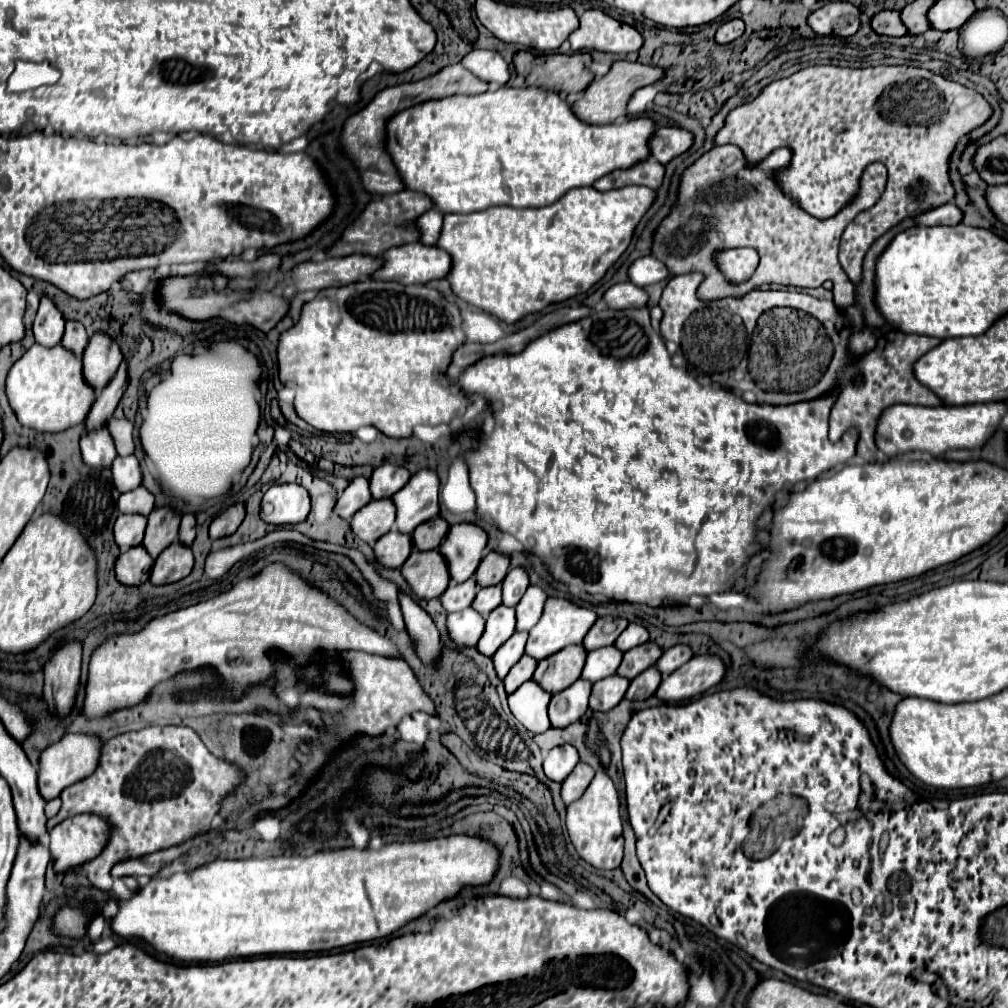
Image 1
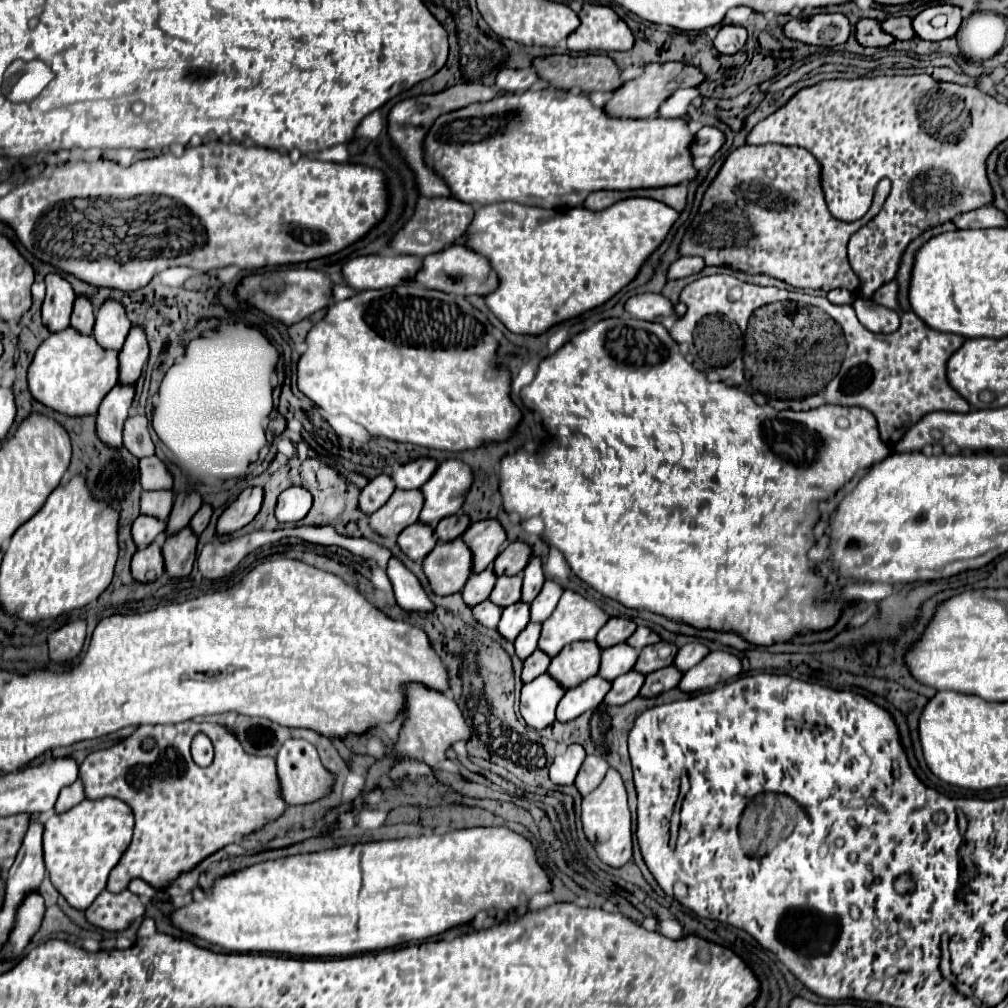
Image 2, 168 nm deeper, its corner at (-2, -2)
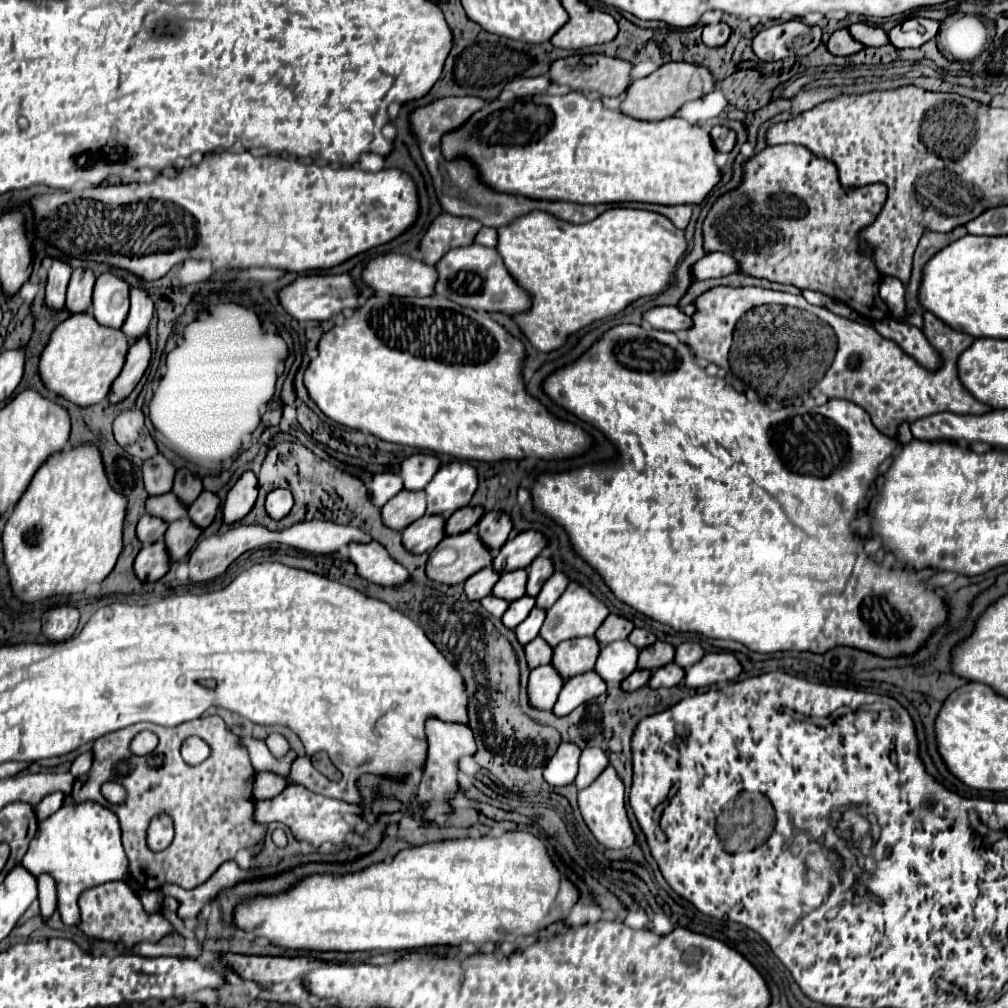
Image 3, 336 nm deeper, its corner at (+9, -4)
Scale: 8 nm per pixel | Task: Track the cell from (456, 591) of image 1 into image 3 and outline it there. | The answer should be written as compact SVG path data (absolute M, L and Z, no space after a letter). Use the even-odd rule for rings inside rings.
M486 566L464 582L464 594L470 600L482 600L482 596L488 596L492 592L492 586L498 582L498 578L500 574L494 572L492 566Z

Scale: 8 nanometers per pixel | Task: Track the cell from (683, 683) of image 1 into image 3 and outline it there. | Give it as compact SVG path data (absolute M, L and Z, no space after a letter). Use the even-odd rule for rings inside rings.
M710 652L704 654L700 662L686 668L684 686L686 688L704 688L716 682L730 682L742 672L740 662L730 652Z

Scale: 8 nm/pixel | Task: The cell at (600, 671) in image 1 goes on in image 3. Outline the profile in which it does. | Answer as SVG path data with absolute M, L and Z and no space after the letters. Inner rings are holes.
M620 640L600 650L594 670L606 682L622 682L636 670L636 660L638 648L632 646L628 640Z

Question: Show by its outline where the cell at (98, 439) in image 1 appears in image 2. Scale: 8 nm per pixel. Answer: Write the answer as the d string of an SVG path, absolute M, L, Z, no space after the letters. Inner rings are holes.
M119 384L103 398L99 406L97 434L101 434L101 440L109 442L109 446L113 448L121 446L121 430L133 398L135 398L135 384Z

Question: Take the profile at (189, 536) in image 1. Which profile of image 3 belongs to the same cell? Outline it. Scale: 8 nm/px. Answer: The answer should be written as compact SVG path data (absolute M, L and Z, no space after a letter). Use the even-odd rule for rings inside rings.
M202 492L194 504L188 508L188 518L198 526L198 528L206 528L210 526L210 522L214 520L216 512L220 508L220 500L212 494L212 492Z

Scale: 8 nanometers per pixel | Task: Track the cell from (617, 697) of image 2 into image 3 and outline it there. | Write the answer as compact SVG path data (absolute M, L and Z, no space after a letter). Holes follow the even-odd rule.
M634 670L626 680L622 680L620 688L622 688L624 692L634 692L634 690L646 686L648 680L650 680L650 672L646 672L646 670Z

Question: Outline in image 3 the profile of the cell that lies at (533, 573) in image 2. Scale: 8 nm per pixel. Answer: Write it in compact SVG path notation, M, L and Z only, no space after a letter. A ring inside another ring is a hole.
M540 554L532 560L532 564L528 566L528 582L526 582L526 594L528 596L536 596L542 588L542 584L546 582L546 578L552 576L552 560L546 554Z

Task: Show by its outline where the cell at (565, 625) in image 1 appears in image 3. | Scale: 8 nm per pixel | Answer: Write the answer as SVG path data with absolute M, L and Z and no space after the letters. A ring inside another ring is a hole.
M572 582L568 584L566 592L556 600L556 604L546 610L546 620L542 624L540 636L554 648L558 646L562 640L570 640L570 638L578 638L578 636L594 636L594 632L598 630L598 626L606 620L608 616L608 608L596 600L586 588L582 588L580 584Z

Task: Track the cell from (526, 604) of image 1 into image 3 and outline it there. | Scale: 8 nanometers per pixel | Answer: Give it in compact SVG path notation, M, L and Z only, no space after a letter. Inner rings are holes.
M554 572L554 574L542 584L540 594L536 596L536 606L548 610L548 608L560 598L560 594L564 592L566 586L568 586L568 578L566 578L562 572Z

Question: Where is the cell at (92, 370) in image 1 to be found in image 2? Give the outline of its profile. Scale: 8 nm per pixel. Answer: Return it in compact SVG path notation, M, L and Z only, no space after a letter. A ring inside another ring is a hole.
M105 300L97 310L97 320L93 328L93 336L107 350L121 350L127 334L131 330L131 322L127 318L125 306L117 300Z

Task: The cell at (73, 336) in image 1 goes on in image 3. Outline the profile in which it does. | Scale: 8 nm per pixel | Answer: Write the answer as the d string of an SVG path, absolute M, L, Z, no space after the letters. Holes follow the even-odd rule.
M74 270L68 292L66 292L66 310L70 314L86 314L88 306L92 304L92 288L94 288L94 274L92 270Z

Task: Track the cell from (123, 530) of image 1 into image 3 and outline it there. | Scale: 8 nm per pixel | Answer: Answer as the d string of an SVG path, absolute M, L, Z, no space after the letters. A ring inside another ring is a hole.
M144 514L136 526L136 536L142 542L142 546L148 546L148 544L154 544L156 540L160 540L164 536L166 528L168 528L168 524L164 520Z

